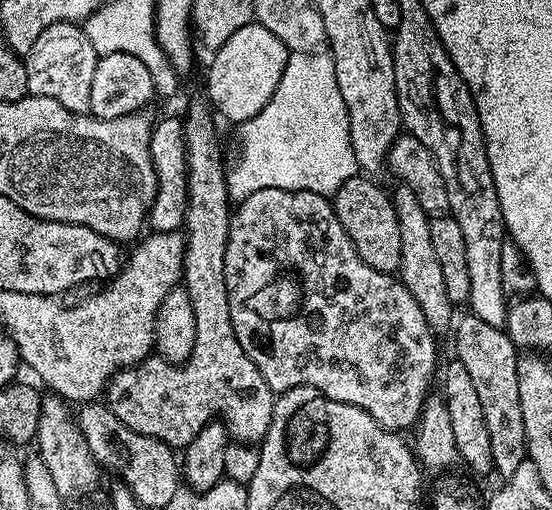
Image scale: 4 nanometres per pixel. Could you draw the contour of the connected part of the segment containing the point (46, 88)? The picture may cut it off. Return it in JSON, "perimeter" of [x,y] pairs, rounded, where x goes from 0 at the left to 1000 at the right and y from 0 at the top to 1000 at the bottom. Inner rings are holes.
{"perimeter":[[[121,41],[98,45],[98,53],[83,53],[83,61],[69,69],[62,92],[54,92],[49,112],[43,114],[53,184],[60,190],[98,194],[127,218],[158,224],[163,218],[165,157],[170,155],[179,114],[179,106],[170,100],[170,88],[143,47]]]}

